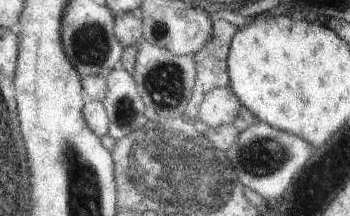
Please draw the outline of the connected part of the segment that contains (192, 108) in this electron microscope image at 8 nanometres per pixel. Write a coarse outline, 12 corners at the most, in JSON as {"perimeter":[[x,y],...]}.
{"perimeter":[[213,18],[196,53],[193,90],[183,112],[194,120],[203,97],[227,87],[227,53],[239,30]]}

